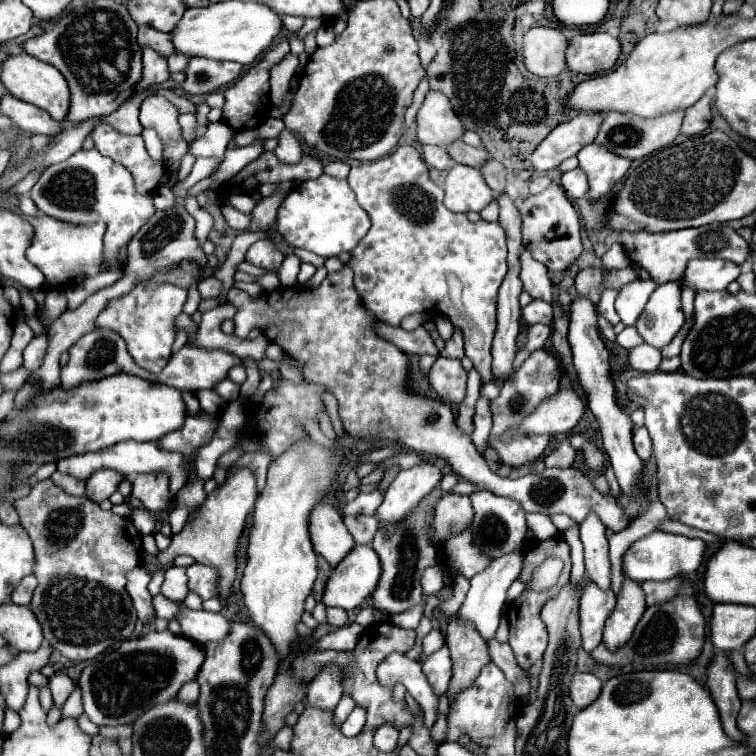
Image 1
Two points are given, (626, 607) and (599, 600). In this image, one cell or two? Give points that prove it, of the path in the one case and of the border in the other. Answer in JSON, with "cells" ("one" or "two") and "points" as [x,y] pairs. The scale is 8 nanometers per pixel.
{"cells":"two","points":[[602,644],[603,630],[606,621],[610,618],[610,615],[612,615],[612,611],[615,609],[617,603],[617,596]]}

